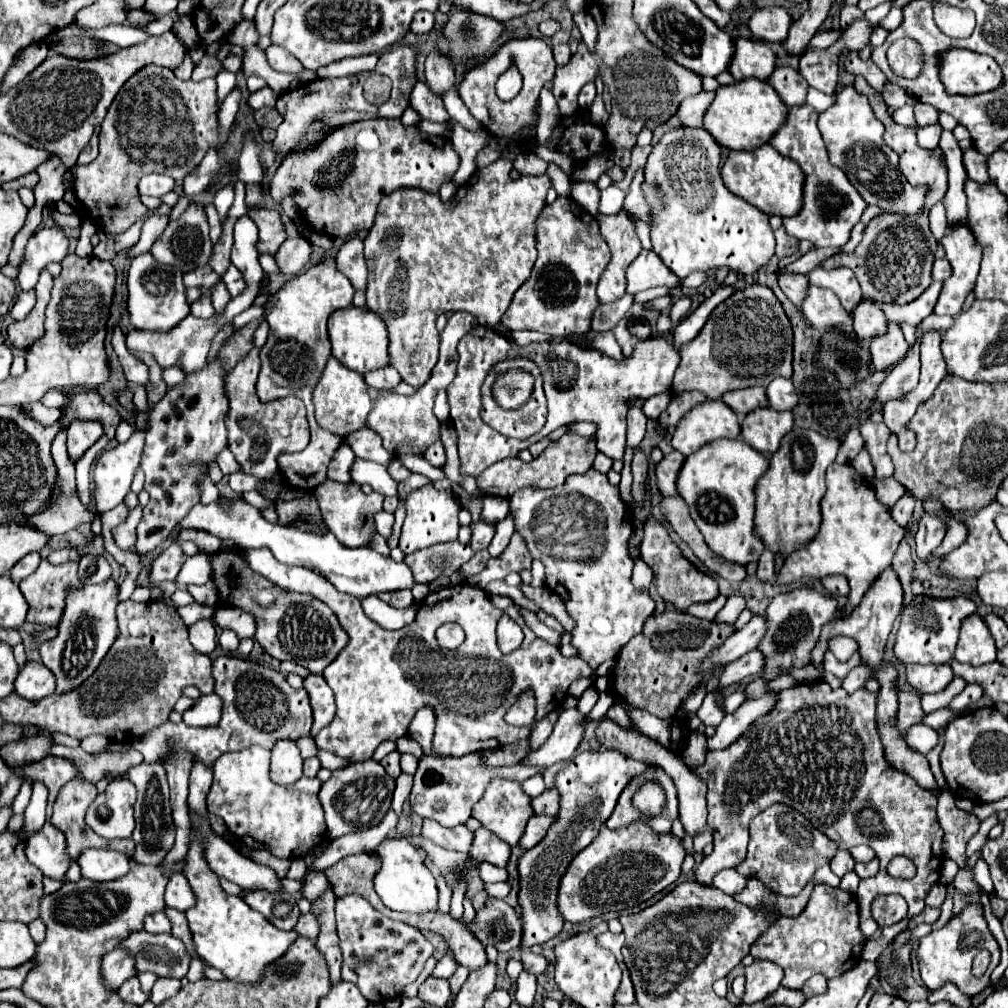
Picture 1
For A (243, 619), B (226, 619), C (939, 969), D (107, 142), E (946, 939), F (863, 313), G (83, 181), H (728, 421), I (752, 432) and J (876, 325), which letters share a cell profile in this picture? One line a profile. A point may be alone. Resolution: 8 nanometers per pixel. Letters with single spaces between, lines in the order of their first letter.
A B
C E
D G
F J
H
I

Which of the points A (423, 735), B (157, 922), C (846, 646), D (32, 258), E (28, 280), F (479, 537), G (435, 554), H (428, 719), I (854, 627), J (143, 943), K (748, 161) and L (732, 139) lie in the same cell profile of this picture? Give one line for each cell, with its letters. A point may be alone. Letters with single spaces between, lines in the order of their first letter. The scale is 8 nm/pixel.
A H
B
C
D E
F
G
I
J
K
L

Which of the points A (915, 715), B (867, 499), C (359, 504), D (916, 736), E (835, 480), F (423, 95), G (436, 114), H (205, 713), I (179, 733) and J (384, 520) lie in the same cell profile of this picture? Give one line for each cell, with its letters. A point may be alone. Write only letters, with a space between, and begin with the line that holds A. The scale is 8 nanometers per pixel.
A
B E
C
D
F G
H
I
J

